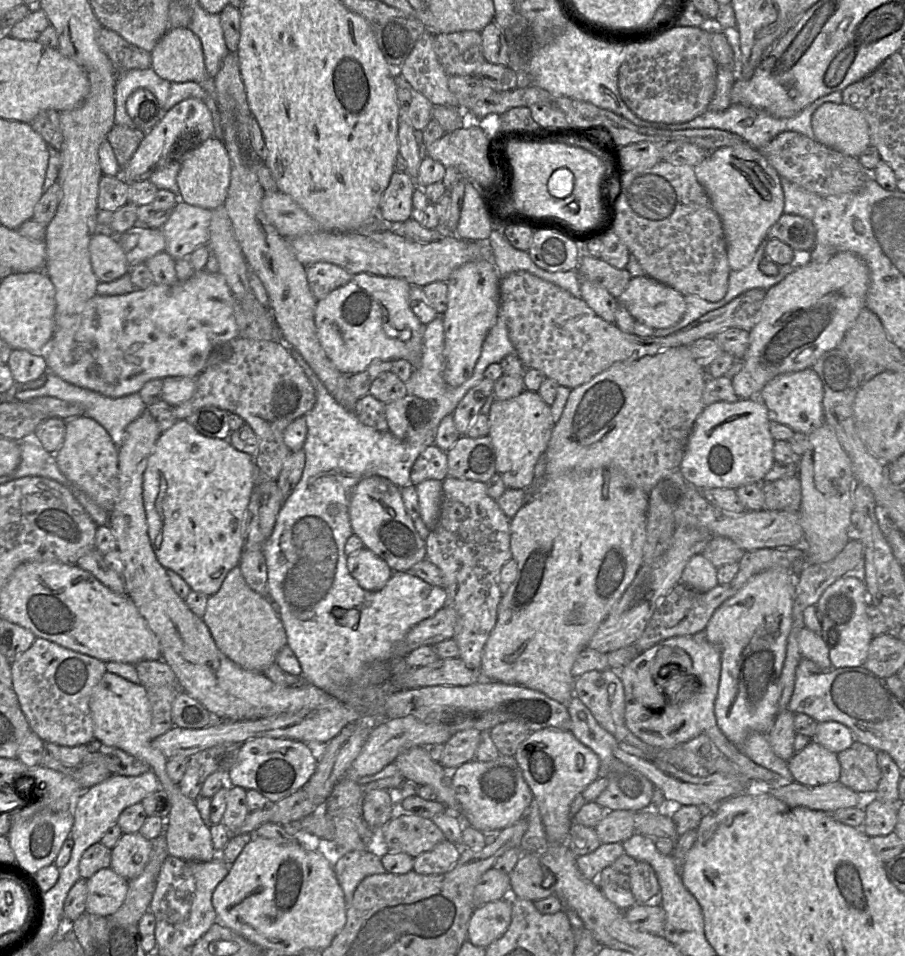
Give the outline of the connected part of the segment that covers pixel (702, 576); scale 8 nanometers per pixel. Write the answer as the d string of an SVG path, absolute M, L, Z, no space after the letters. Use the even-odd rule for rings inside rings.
M702 554L690 558L683 573L682 582L701 592L706 592L717 586L717 568Z

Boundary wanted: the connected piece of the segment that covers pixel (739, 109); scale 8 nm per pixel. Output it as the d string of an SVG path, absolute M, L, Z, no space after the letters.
M825 97L818 98L805 107L800 113L790 118L776 118L764 110L742 104L731 103L731 105L724 111L712 111L707 109L704 113L694 119L681 122L680 124L683 125L683 129L713 128L736 133L742 137L748 145L755 149L760 149L766 146L778 134L786 131L797 132L815 139L811 123L812 115L814 111L824 103Z

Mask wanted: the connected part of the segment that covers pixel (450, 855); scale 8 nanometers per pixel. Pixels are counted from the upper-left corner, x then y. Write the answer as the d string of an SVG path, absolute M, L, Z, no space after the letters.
M444 839L433 849L413 858L413 870L423 875L438 875L448 872L458 861L461 847Z

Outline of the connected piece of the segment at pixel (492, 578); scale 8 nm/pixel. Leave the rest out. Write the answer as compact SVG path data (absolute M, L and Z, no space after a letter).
M450 476L442 481L439 514L425 539L426 559L443 573L447 594L445 606L452 607L457 613L453 639L458 645L459 658L473 670L480 670L484 644L497 620L497 609L503 595L498 587L497 577L502 566L512 558L509 521L496 500L487 494L485 483Z

